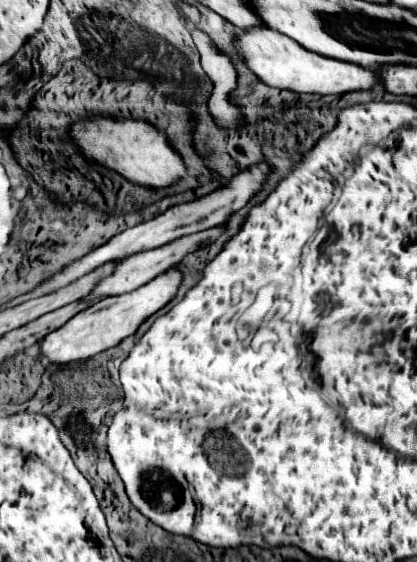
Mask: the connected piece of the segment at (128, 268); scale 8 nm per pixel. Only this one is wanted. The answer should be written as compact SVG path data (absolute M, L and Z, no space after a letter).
M222 225L216 227L216 229L208 229L208 231L202 231L202 233L196 233L196 235L188 235L188 237L180 237L176 243L168 243L168 245L162 245L160 249L150 249L148 253L138 253L136 257L128 257L124 261L120 261L116 265L116 271L102 279L90 295L84 297L84 301L92 301L92 299L104 299L104 297L114 297L114 295L122 295L122 293L130 293L130 291L136 291L140 289L142 285L146 285L148 281L156 279L158 275L166 273L172 265L176 265L176 261L180 261L180 257L184 257L184 253L190 253L192 249L196 249L196 245L204 245L204 241L212 241L212 237L216 237L216 233L222 233Z

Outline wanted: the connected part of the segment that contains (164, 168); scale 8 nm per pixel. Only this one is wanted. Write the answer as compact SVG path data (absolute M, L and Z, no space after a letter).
M96 119L80 125L80 129L72 129L72 139L78 143L80 151L120 175L128 181L148 185L148 187L166 187L184 175L186 167L182 159L168 145L162 131L144 123L144 121L112 121L112 119Z

